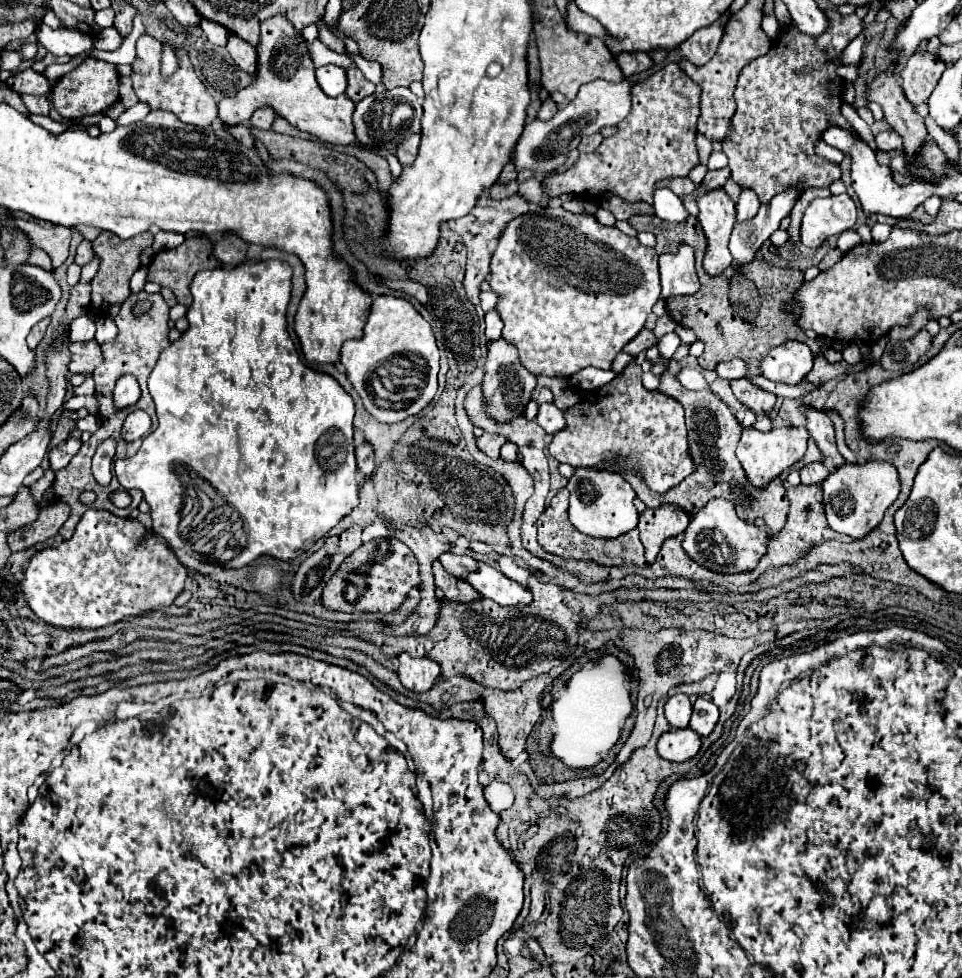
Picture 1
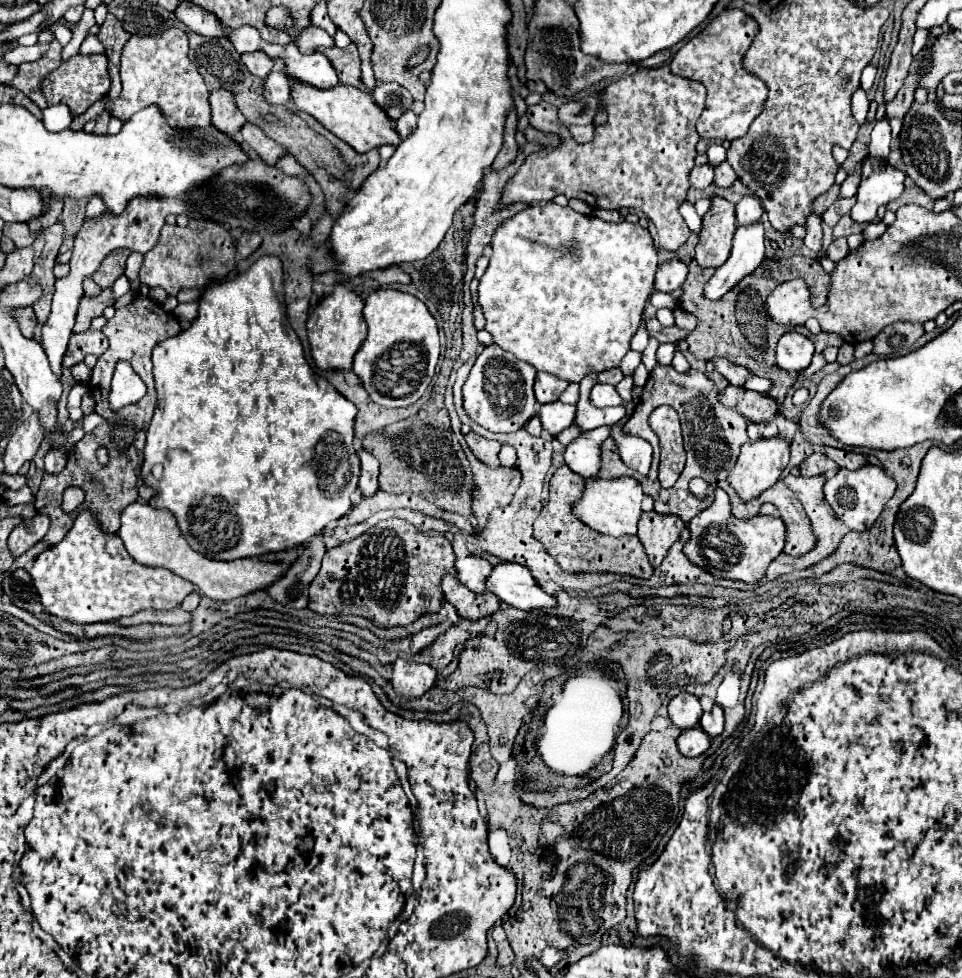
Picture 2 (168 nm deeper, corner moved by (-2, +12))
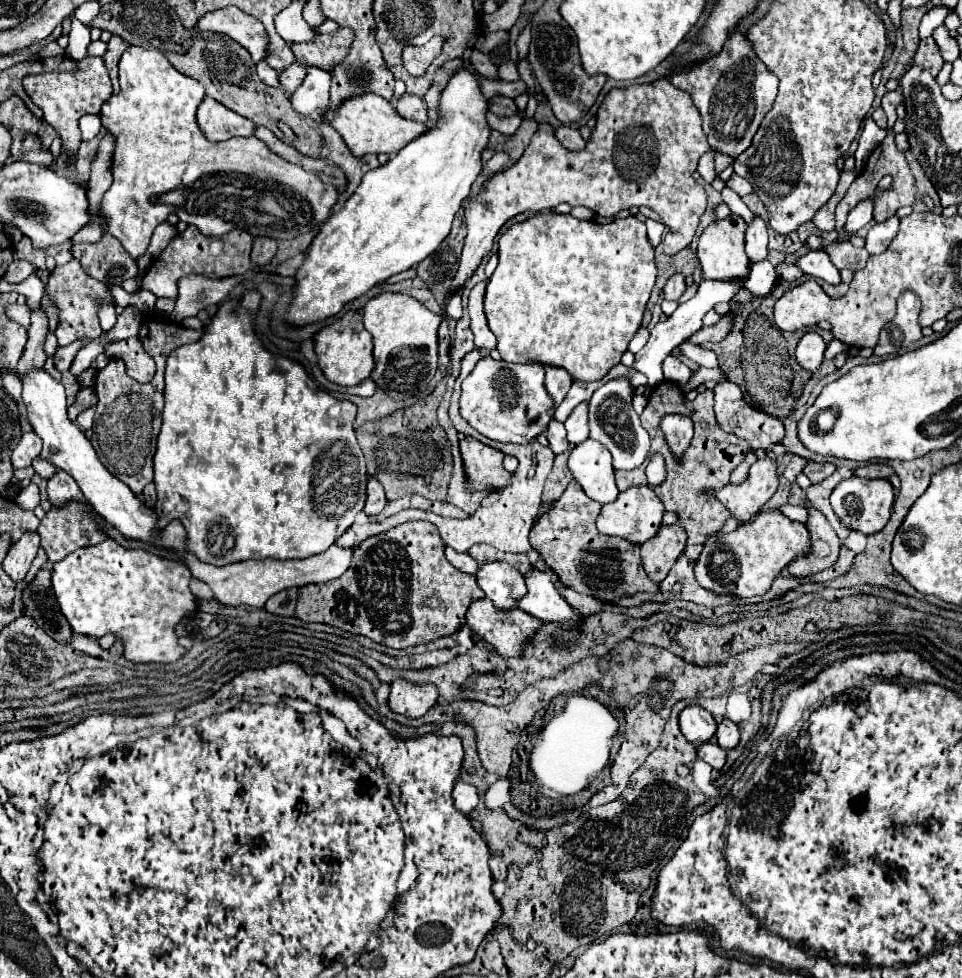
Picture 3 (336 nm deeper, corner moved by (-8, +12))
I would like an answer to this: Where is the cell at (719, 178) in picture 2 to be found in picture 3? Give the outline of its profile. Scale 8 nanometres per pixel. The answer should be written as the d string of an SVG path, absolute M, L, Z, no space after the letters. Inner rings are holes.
M732 174L732 176L730 176L730 180L726 182L726 186L728 186L728 188L732 188L732 190L734 190L736 194L740 194L740 196L746 196L746 194L750 194L750 192L752 192L750 182L748 182L746 178L738 176L738 174Z

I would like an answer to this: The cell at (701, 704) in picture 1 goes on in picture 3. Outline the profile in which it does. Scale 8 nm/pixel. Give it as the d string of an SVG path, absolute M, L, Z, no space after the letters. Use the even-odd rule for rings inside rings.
M724 718L724 720L718 724L718 730L716 730L716 742L718 742L724 750L728 750L728 748L738 746L738 740L740 740L738 726L736 726L732 720Z

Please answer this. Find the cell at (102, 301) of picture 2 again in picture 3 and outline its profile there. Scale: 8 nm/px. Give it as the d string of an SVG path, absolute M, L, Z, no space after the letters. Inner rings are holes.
M72 258L68 264L64 266L56 266L50 272L50 280L48 280L48 292L52 294L52 298L56 300L58 308L60 308L60 326L56 330L56 338L58 338L58 346L68 346L74 340L80 338L98 338L102 336L102 328L100 328L100 320L98 320L98 308L100 304L114 304L114 298L110 294L108 284L98 282L94 278L90 278L82 266L78 264L76 258Z

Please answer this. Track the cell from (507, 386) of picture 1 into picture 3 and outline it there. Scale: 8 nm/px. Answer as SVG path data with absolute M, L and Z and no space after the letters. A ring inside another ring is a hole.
M486 356L478 360L476 368L462 382L462 396L460 396L462 418L480 434L498 442L514 442L514 444L530 442L532 438L536 438L546 430L546 424L552 420L550 416L552 408L554 408L554 402L550 402L550 396L546 396L546 388L544 388L542 364L510 364L510 362L494 360Z

